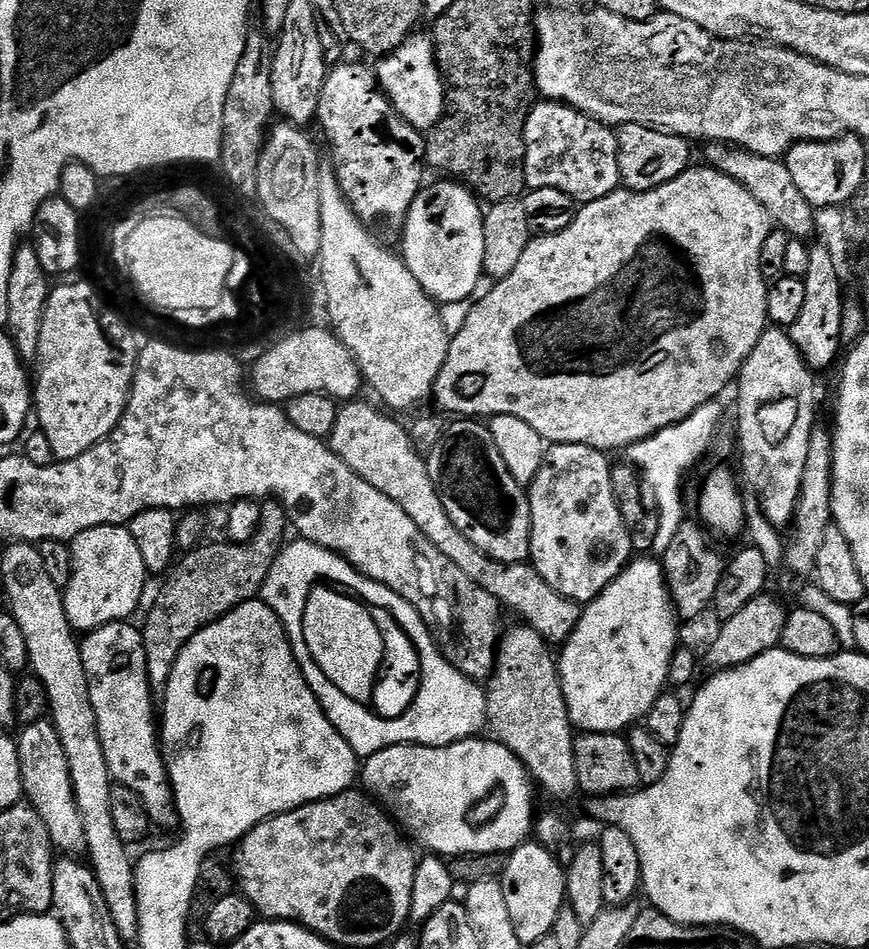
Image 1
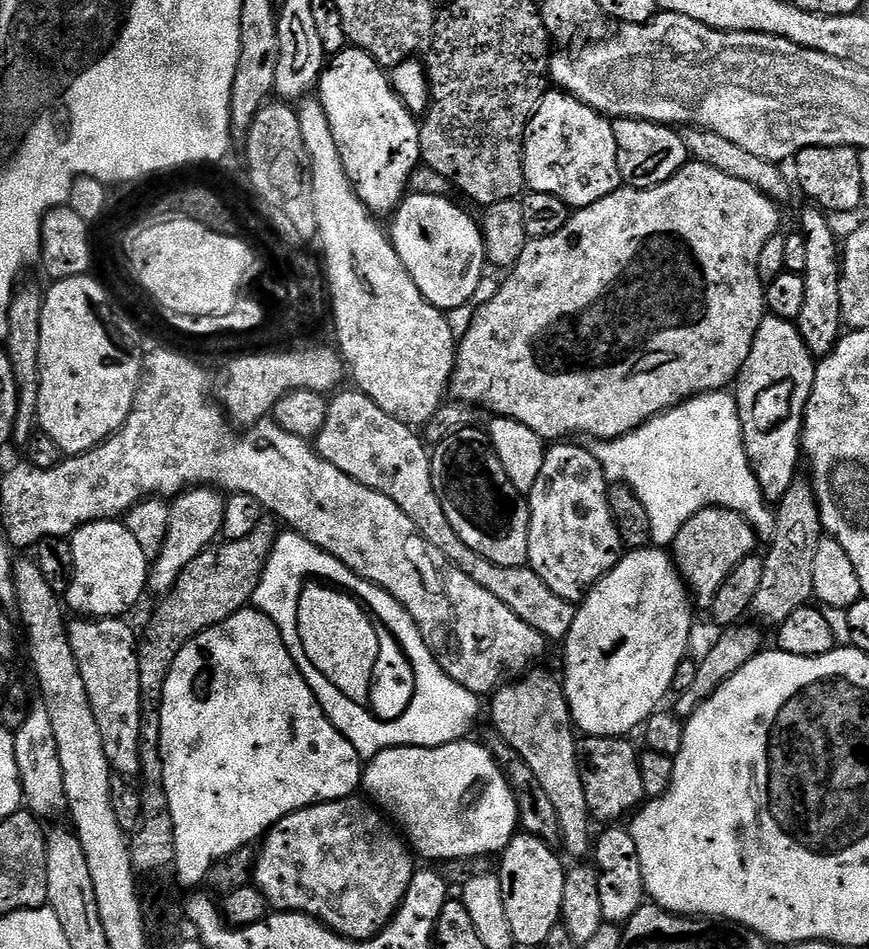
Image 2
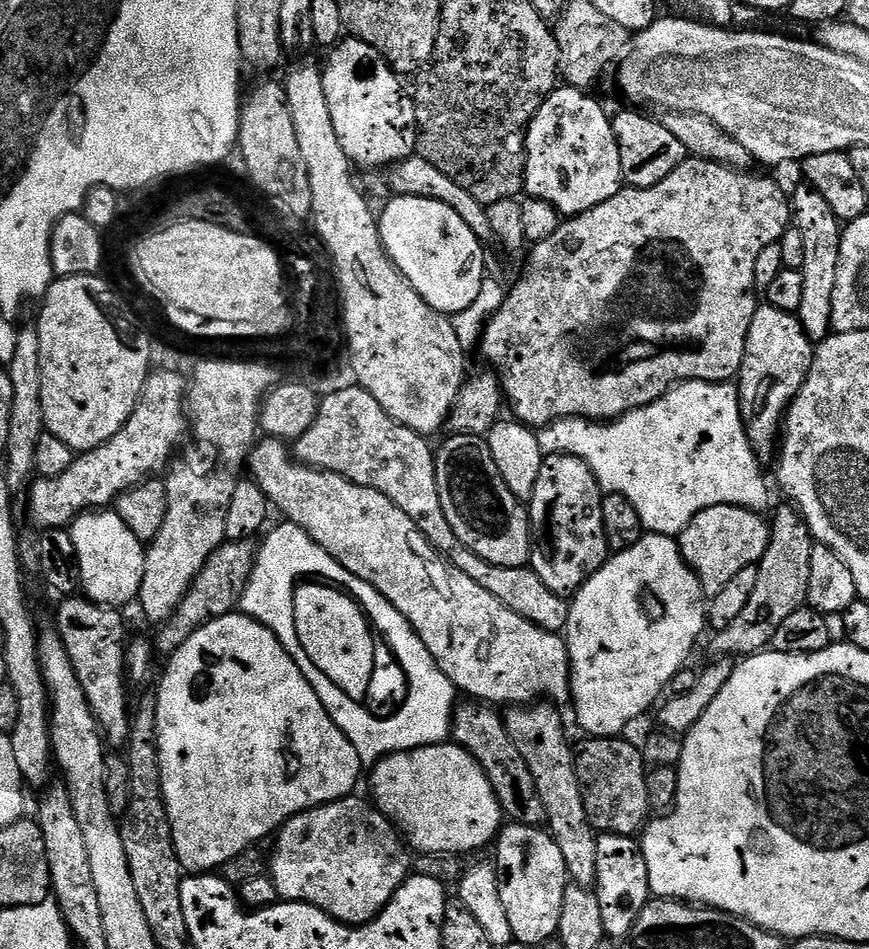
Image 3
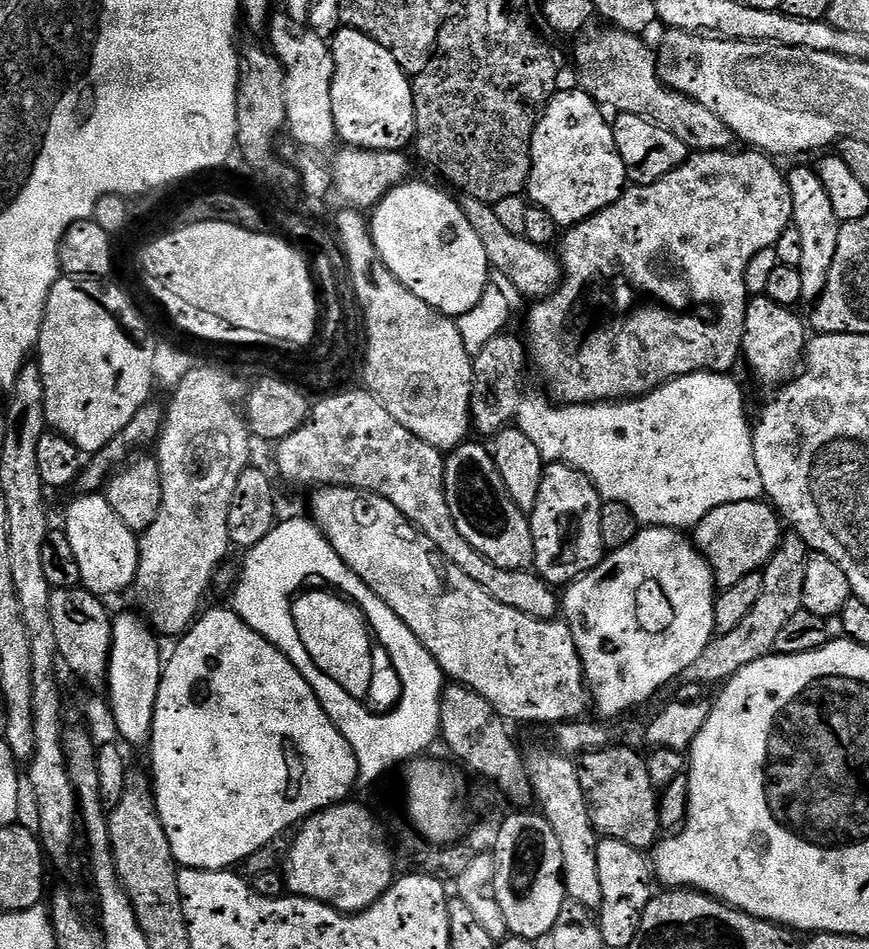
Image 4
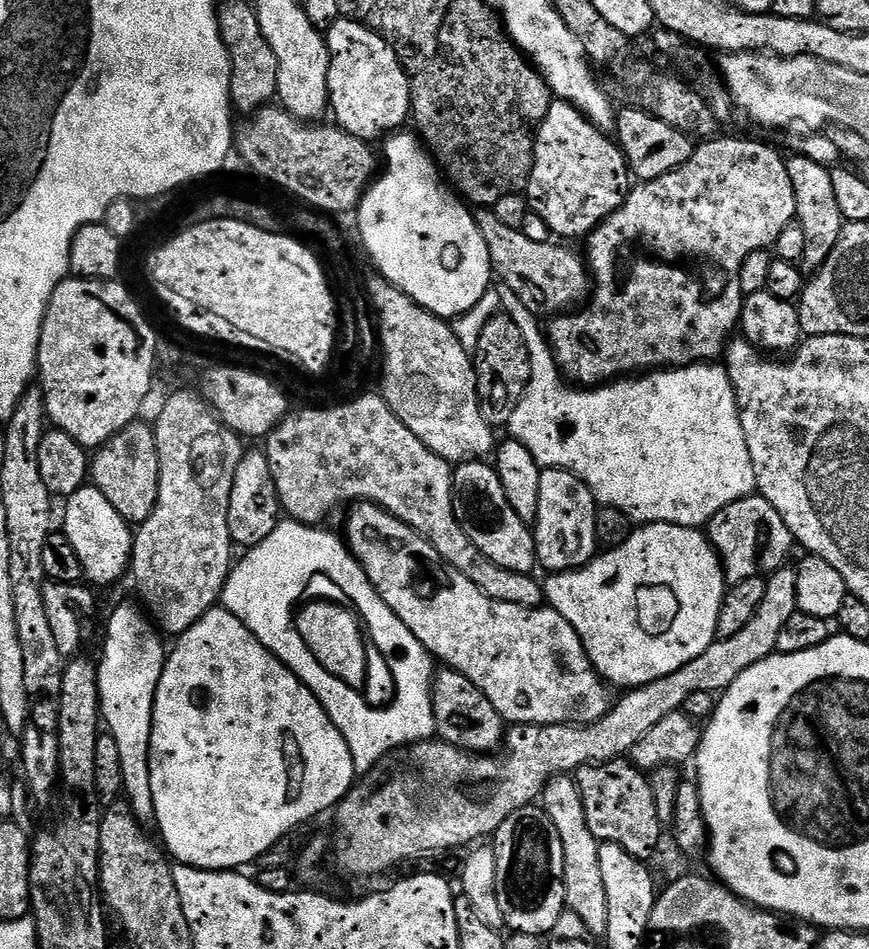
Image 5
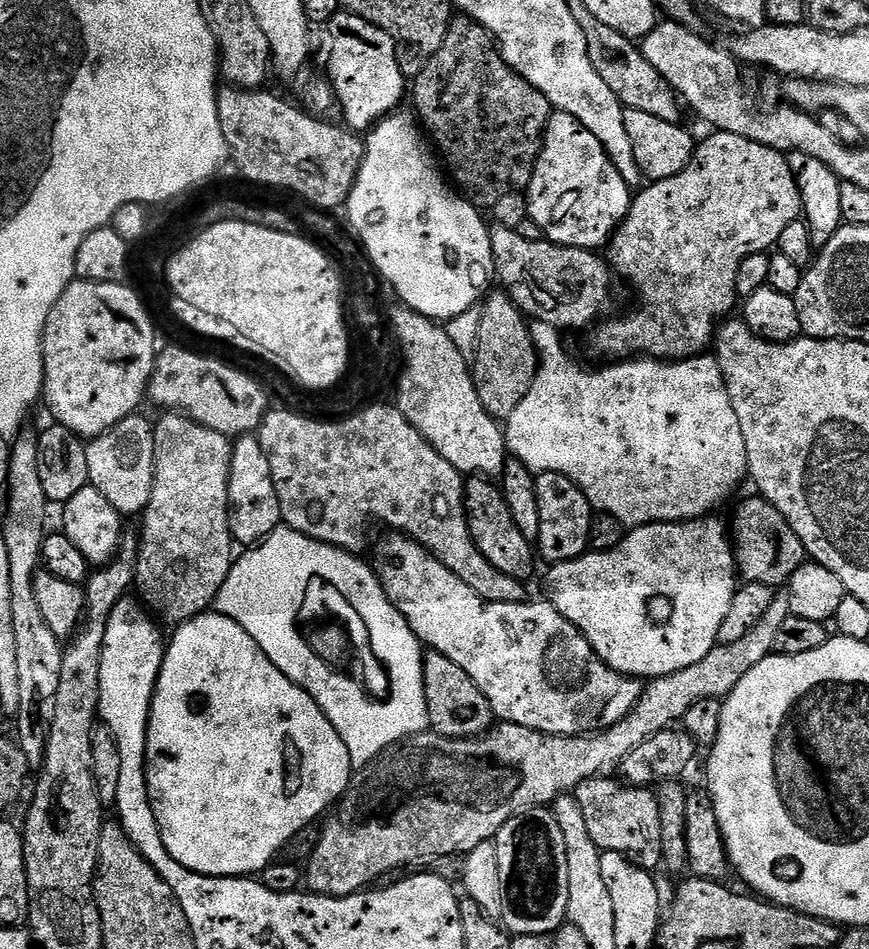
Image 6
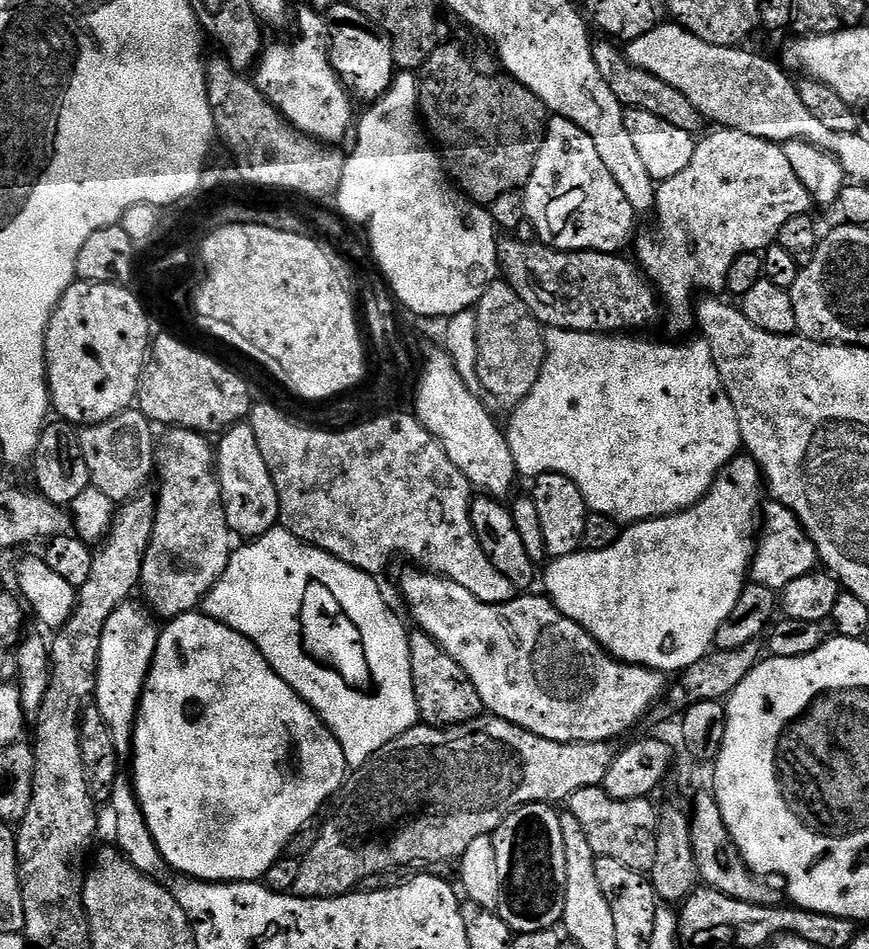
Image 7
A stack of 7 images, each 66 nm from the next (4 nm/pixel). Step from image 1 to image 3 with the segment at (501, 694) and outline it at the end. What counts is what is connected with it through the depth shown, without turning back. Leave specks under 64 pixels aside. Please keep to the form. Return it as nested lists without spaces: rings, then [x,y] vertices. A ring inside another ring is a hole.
[[[536,702],[531,706],[512,706],[503,713],[504,725],[514,746],[518,746],[518,754],[526,758],[526,766],[530,766],[530,774],[534,774],[534,782],[538,785],[538,794],[542,794],[542,802],[546,802],[546,828],[558,842],[558,850],[562,850],[562,859],[566,861],[571,883],[581,884],[583,888],[592,888],[596,882],[598,866],[598,833],[586,814],[576,773],[574,748],[571,743],[568,745],[564,720],[556,708],[559,707],[548,702]]]

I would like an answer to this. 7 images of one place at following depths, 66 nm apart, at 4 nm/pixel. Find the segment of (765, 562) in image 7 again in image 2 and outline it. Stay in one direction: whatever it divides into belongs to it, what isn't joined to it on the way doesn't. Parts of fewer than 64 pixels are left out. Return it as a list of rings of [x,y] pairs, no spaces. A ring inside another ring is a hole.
[[[703,508],[678,530],[670,546],[670,555],[687,584],[691,599],[697,609],[711,609],[722,582],[730,578],[730,570],[742,562],[742,558],[757,551],[758,537],[750,522],[742,514],[729,508]]]

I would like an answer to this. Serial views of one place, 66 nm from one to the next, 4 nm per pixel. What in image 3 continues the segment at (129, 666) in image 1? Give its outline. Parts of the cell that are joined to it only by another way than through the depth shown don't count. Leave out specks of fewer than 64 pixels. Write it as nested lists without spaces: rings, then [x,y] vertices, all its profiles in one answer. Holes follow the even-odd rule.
[[[72,594],[60,604],[60,609],[56,612],[56,621],[54,621],[55,627],[58,629],[62,642],[66,646],[66,654],[70,654],[70,662],[74,666],[74,674],[78,674],[78,682],[82,682],[82,690],[86,694],[86,698],[90,702],[90,710],[96,716],[97,722],[100,724],[100,731],[106,737],[107,743],[112,744],[113,749],[120,750],[128,743],[128,736],[132,733],[132,720],[130,715],[128,716],[128,692],[124,689],[124,680],[126,684],[126,639],[124,640],[124,620],[119,616],[121,614],[115,607],[104,607],[100,604],[94,604],[91,600],[85,599],[83,595]]]

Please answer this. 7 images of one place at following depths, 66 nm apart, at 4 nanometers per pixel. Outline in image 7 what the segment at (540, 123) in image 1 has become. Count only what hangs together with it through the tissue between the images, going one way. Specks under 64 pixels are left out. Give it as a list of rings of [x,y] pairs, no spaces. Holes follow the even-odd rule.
[[[561,116],[549,119],[534,174],[530,174],[530,182],[522,191],[526,219],[534,226],[537,241],[559,252],[620,254],[637,235],[638,213],[622,194],[618,182],[614,182],[610,170],[606,170],[594,138]]]

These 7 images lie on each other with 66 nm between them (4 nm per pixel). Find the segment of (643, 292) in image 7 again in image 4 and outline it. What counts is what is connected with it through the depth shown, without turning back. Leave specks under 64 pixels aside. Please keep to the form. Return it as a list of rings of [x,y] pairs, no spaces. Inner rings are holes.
[[[461,195],[459,201],[460,208],[466,214],[466,222],[474,226],[474,234],[478,234],[482,250],[486,250],[489,265],[499,275],[510,278],[510,282],[514,282],[521,296],[529,301],[539,302],[556,292],[562,283],[562,269],[559,259],[553,253],[551,256],[547,247],[530,242],[524,235],[510,234],[510,230],[502,226],[498,214],[494,214],[492,205],[465,195]]]

